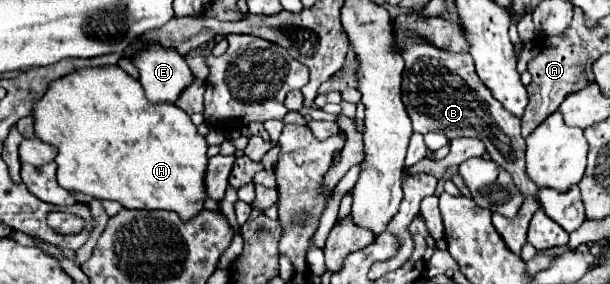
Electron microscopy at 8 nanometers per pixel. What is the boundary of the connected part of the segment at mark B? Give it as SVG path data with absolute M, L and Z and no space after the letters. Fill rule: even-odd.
M410 34L404 40L404 54L402 54L406 68L402 74L402 102L406 112L412 120L414 132L442 132L446 138L478 138L486 144L488 154L496 164L500 164L512 178L518 190L522 190L524 202L514 218L502 218L502 214L494 214L492 222L502 234L506 246L520 254L526 242L526 230L532 214L540 208L538 206L538 186L526 176L524 168L524 138L520 136L520 120L514 118L504 106L482 86L474 70L474 60L470 54L450 54L448 50L438 50L438 46L430 46L430 42L422 42L418 34Z

